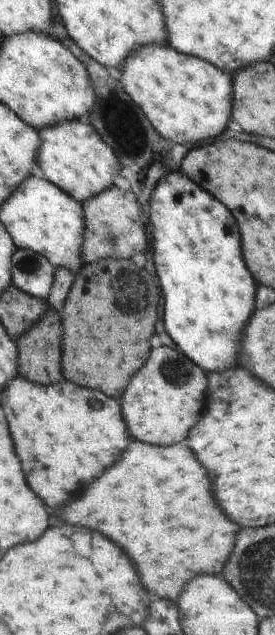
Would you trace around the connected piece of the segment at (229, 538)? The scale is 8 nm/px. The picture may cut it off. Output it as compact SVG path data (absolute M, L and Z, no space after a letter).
M133 439L115 466L83 488L55 516L109 536L109 540L131 556L143 584L155 590L155 598L177 602L191 579L199 575L221 575L241 530L217 506L212 486L207 470L197 464L185 444L165 448Z

